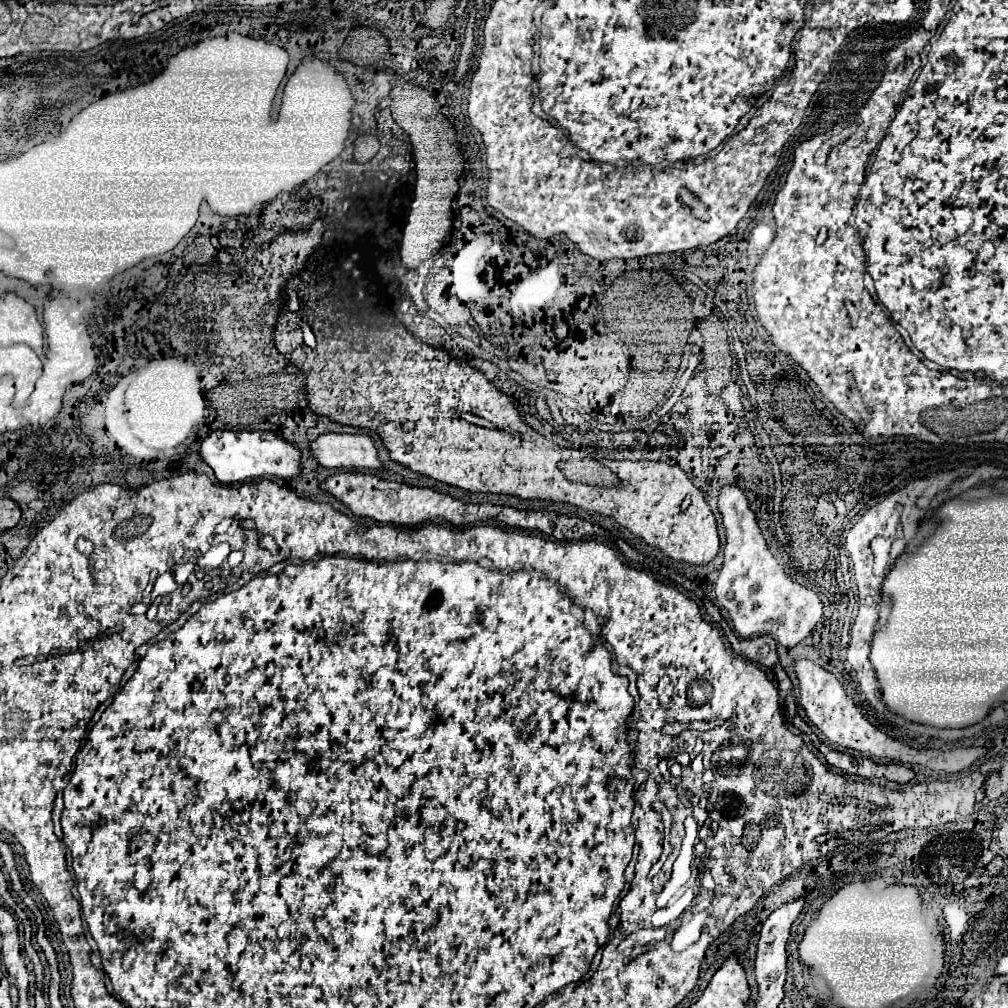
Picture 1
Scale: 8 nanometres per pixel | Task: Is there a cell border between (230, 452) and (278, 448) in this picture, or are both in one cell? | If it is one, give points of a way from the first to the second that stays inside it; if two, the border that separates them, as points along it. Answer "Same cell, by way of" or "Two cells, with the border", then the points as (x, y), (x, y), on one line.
Same cell, by way of (254, 447)

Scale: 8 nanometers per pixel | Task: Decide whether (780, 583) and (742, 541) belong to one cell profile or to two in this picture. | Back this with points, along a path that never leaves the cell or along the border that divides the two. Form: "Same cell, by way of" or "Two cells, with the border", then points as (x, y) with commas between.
Same cell, by way of (757, 565)

